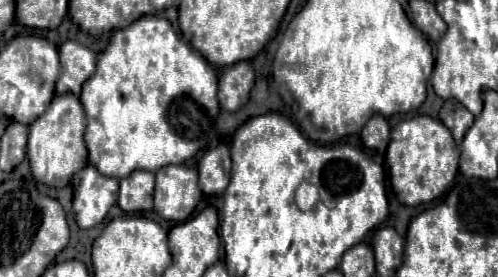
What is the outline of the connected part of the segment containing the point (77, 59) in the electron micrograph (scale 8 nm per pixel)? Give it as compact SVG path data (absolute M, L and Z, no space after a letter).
M68 40L60 46L60 64L62 72L56 82L56 94L70 92L74 96L80 96L82 84L96 70L96 54L80 42Z

